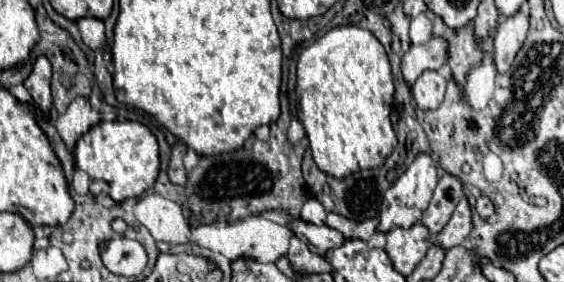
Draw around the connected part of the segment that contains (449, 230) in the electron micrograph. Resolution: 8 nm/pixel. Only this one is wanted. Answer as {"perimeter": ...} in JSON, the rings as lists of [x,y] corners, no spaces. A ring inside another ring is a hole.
{"perimeter":[[[464,196],[464,198],[458,202],[458,206],[456,206],[452,218],[450,218],[450,222],[448,222],[448,224],[444,226],[444,230],[442,230],[438,236],[434,236],[432,240],[434,240],[434,244],[440,244],[442,248],[448,250],[448,248],[452,248],[452,246],[464,244],[464,240],[468,238],[470,230],[472,230],[472,214],[470,214],[468,198]]]}

